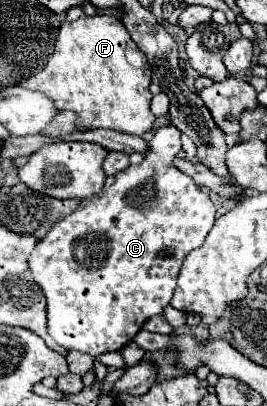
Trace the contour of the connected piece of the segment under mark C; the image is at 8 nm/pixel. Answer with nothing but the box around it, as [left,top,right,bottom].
[28,125,216,357]

